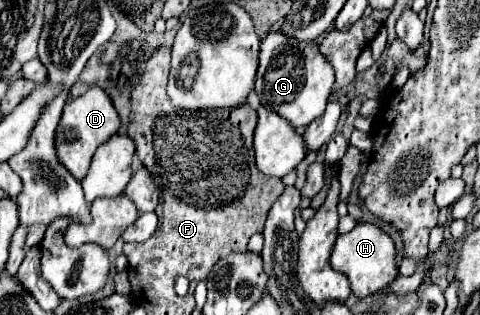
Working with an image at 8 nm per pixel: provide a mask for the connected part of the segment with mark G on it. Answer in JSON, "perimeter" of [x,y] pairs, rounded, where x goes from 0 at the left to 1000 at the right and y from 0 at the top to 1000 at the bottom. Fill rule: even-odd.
{"perimeter":[[[583,95],[563,102],[546,127],[542,210],[533,241],[533,298],[542,330],[575,362],[588,362],[608,400],[642,400],[654,375],[675,356],[683,305],[696,279],[696,216],[667,165],[654,127],[617,127]]]}

